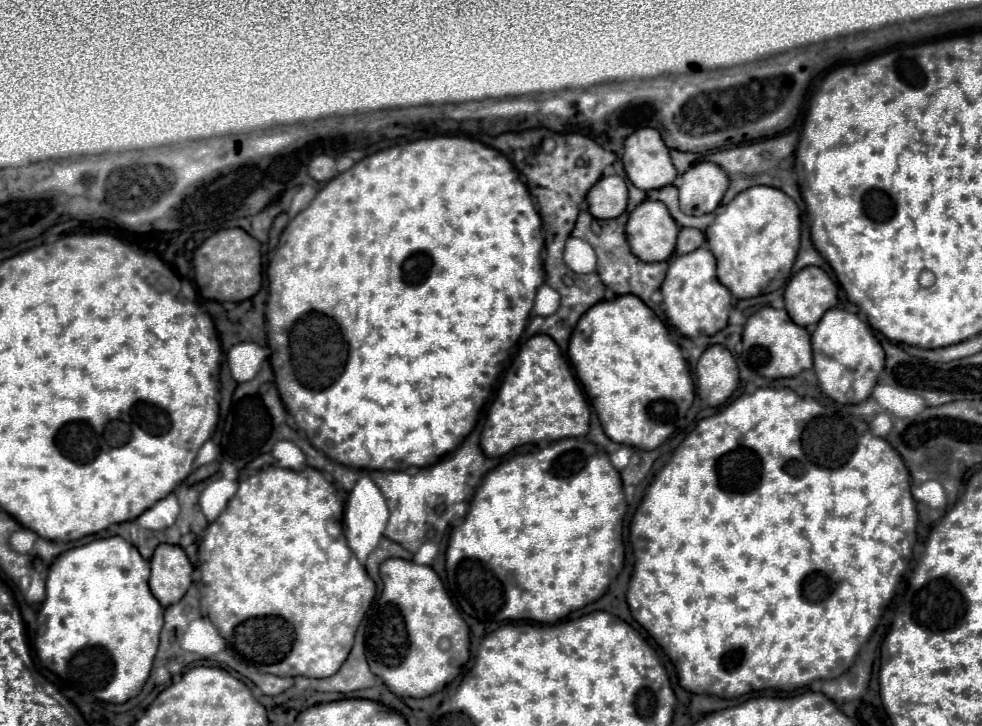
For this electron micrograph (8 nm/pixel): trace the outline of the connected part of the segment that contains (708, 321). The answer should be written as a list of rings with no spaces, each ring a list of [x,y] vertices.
[[[698,248],[688,256],[674,256],[660,290],[670,324],[678,328],[684,336],[712,336],[726,326],[732,308],[732,296],[728,288],[724,288],[716,278],[716,258],[710,250]]]

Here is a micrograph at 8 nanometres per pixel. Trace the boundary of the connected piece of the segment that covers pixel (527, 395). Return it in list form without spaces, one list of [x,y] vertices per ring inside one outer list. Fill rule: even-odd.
[[[544,334],[532,336],[520,348],[518,356],[514,358],[512,366],[506,372],[504,384],[500,386],[498,396],[492,402],[490,410],[492,412],[486,418],[482,438],[480,438],[480,448],[482,448],[484,456],[488,456],[488,458],[500,458],[500,456],[512,452],[512,448],[518,448],[524,444],[540,444],[540,442],[554,442],[560,438],[584,436],[588,432],[588,420],[590,420],[590,408],[588,408],[586,396],[584,396],[580,384],[576,382],[576,378],[570,370],[570,364],[560,354],[556,342]]]

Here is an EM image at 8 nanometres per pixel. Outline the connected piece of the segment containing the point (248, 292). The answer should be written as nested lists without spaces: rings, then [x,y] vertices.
[[[242,228],[218,230],[208,240],[204,240],[204,244],[194,252],[194,258],[200,258],[196,266],[196,286],[206,300],[242,302],[260,290],[260,242],[246,234]]]

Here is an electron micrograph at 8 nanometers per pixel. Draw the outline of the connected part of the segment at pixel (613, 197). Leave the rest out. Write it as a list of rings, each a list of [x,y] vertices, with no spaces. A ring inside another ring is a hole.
[[[608,176],[588,192],[588,206],[594,218],[618,218],[628,204],[628,190],[622,176]]]

